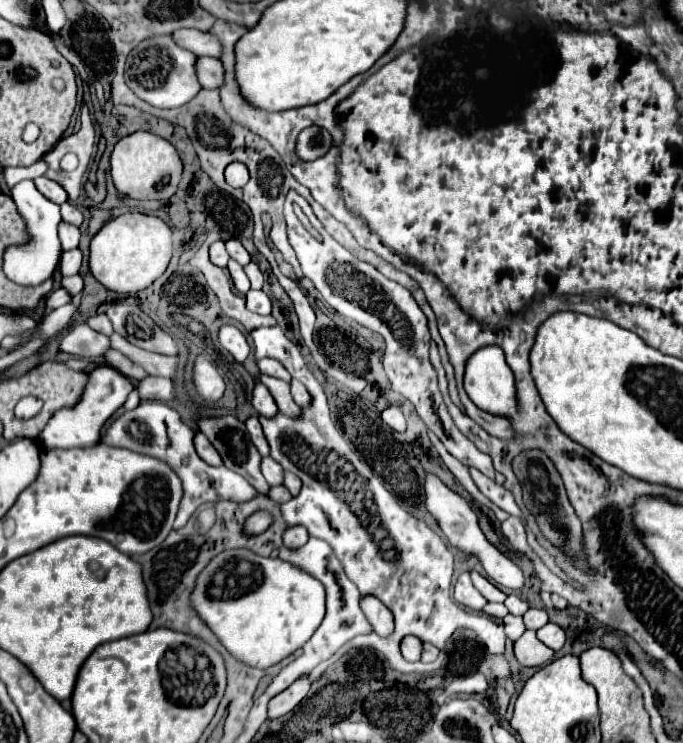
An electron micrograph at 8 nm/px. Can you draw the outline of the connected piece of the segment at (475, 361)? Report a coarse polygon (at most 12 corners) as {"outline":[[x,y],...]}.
{"outline":[[499,346],[473,354],[465,390],[481,410],[509,418],[515,376]]}

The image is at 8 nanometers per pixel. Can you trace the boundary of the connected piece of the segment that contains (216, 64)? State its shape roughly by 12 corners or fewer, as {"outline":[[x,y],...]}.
{"outline":[[199,58],[197,78],[203,88],[225,84],[219,58]]}

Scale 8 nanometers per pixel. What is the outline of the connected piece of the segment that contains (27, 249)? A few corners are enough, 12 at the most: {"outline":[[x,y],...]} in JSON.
{"outline":[[23,180],[11,190],[31,240],[5,252],[3,270],[21,286],[57,268],[59,206]]}

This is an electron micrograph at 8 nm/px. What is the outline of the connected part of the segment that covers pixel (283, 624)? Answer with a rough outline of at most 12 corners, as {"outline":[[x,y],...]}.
{"outline":[[225,550],[191,600],[223,646],[269,668],[313,636],[325,588]]}

